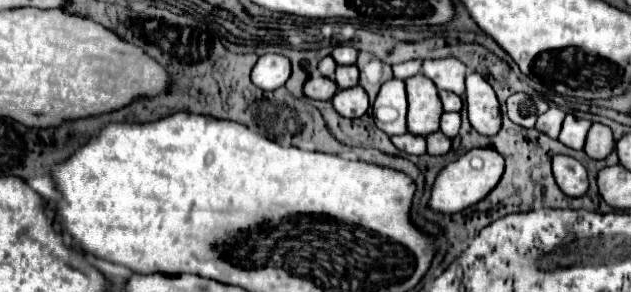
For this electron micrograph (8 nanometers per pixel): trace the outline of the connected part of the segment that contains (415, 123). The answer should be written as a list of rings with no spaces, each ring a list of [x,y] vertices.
[[[423,74],[411,76],[409,80],[405,80],[405,84],[407,84],[407,100],[409,100],[407,132],[417,136],[427,136],[437,132],[443,106],[437,96],[435,84]]]

